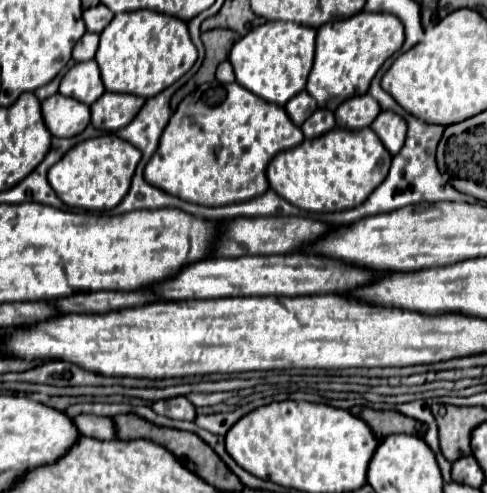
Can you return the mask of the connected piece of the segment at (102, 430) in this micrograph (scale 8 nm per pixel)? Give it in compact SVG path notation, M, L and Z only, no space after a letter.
M76 415L72 419L74 427L80 435L94 437L94 439L114 439L114 423L110 417L98 417L98 415Z

